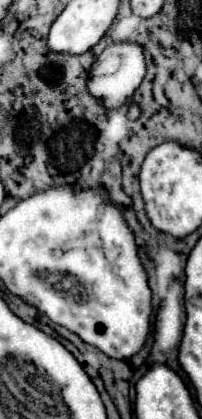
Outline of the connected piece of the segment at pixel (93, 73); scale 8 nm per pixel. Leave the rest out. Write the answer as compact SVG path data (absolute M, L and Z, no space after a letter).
M115 43L109 45L91 65L89 79L87 79L87 91L107 109L117 109L131 101L133 93L141 85L145 77L145 59L143 59L143 47L137 43Z

